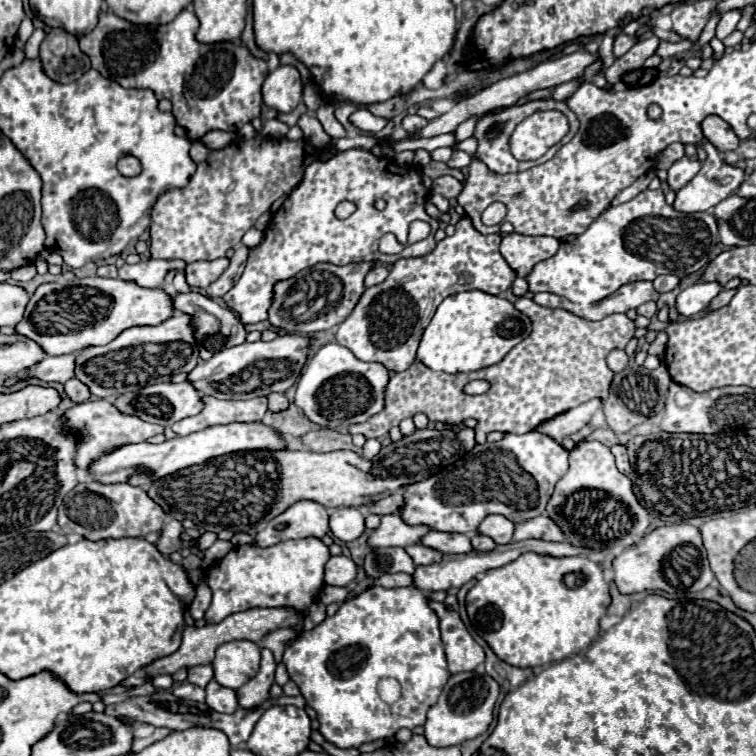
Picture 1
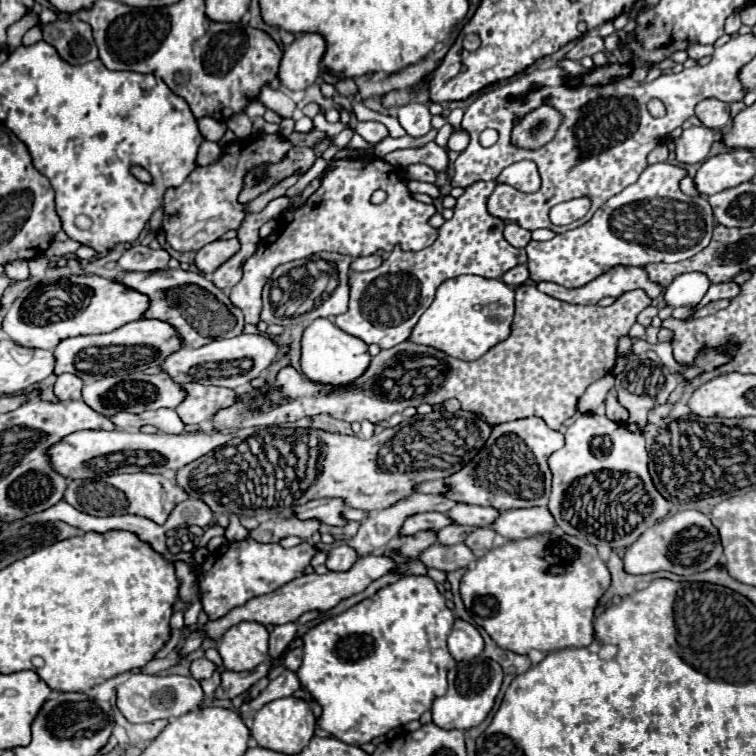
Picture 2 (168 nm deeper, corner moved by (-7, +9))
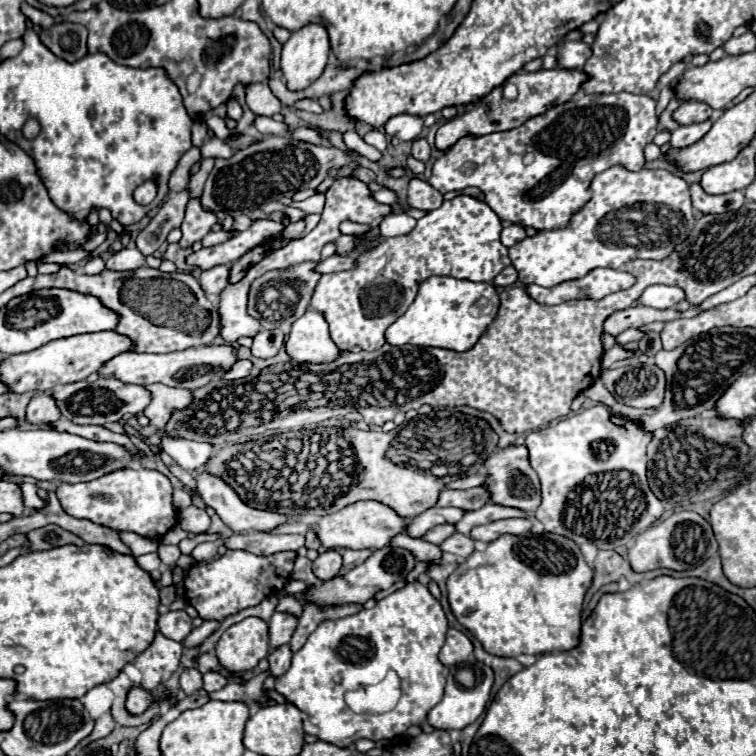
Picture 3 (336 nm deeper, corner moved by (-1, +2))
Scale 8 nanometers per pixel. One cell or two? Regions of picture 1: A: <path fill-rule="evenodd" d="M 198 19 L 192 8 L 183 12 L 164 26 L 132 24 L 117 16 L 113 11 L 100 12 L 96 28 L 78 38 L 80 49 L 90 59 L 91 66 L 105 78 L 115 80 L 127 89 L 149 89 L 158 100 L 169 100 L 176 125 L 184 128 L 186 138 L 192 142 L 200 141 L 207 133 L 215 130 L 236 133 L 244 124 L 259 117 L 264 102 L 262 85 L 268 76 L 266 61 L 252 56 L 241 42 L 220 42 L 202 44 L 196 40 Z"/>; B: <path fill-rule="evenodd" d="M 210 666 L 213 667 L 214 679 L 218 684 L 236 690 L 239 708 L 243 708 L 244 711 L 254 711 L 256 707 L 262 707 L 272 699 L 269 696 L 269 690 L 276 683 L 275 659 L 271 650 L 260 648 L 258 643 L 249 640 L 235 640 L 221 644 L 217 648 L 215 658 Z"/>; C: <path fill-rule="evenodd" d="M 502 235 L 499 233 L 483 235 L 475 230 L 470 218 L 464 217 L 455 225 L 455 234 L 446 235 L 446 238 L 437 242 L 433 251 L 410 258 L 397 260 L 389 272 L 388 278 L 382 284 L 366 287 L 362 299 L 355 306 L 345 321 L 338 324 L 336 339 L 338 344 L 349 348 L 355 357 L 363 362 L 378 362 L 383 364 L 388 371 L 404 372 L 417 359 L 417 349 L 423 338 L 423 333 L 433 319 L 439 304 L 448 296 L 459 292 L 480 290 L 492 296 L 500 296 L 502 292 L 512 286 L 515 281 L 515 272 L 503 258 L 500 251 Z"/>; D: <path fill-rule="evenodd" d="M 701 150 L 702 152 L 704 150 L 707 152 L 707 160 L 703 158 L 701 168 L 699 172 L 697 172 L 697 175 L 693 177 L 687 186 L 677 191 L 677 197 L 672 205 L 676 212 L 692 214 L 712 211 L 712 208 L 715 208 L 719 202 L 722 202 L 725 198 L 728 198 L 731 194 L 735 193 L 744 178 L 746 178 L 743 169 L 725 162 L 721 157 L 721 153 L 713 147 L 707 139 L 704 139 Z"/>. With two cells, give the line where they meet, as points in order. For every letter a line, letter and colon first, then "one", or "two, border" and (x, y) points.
A: one
B: two, border (260, 648), (258, 670), (254, 676), (236, 690)
C: one
D: one

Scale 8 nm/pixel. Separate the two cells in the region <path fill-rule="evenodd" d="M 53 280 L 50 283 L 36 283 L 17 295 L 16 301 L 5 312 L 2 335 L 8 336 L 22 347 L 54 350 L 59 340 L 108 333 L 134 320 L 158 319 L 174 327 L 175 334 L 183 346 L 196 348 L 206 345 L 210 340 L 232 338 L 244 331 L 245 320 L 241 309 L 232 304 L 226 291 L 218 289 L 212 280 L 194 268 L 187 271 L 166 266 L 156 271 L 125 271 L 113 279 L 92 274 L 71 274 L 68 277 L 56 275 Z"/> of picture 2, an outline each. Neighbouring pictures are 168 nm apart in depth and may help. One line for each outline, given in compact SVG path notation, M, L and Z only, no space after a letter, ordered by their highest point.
M156 269L156 271L125 271L113 278L116 283L146 295L147 309L141 319L158 319L174 327L183 346L196 348L210 340L232 338L244 331L245 320L241 309L235 307L226 291L218 289L212 280L197 269Z
M68 275L68 277L56 277L50 283L36 283L21 291L12 303L10 309L5 312L2 322L2 335L8 336L12 341L36 349L54 350L55 344L59 340L71 339L81 335L99 335L115 331L124 326L125 323L131 323L134 320L141 319L143 312L147 309L146 295L139 294L138 291L130 290L128 287L116 283L112 278L99 275Z

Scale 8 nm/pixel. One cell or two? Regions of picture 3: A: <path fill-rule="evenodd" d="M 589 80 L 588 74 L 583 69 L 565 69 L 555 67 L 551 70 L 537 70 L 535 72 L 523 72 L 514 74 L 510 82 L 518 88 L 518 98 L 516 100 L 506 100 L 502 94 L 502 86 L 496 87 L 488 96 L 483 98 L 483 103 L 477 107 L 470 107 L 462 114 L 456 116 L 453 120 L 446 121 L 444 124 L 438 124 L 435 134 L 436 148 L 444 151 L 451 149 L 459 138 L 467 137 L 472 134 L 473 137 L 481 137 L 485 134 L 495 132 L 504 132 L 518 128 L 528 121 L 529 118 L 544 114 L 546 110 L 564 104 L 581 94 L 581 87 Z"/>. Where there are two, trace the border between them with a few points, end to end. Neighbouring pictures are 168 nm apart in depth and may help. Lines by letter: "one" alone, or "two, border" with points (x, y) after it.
A: one

